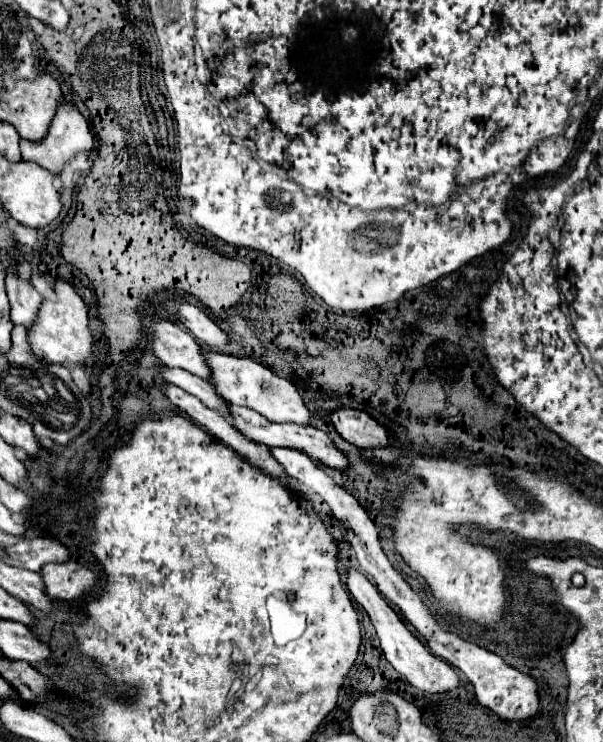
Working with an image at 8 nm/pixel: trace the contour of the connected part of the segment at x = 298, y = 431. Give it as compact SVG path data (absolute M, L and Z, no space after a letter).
M229 405L229 413L231 413L231 423L235 425L235 429L239 429L241 433L247 433L247 437L251 437L251 441L259 441L265 443L269 447L291 447L291 449L301 449L305 451L309 457L313 457L315 461L327 465L327 467L337 467L337 469L347 469L349 461L347 457L335 449L333 441L319 429L315 427L305 427L305 425L289 425L289 423L275 423L275 421L267 421L267 417L255 413L253 409L247 407L237 407L237 405Z

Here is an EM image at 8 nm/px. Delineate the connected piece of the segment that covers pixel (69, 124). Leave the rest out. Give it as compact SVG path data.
M65 99L59 103L59 109L55 111L55 121L51 121L51 129L47 129L47 137L43 137L43 141L23 141L21 139L21 157L25 161L35 161L35 163L39 163L41 167L45 167L53 173L63 169L63 165L75 153L91 155L95 149L97 149L97 141L95 141L95 137L89 129L89 123L79 113L79 109Z

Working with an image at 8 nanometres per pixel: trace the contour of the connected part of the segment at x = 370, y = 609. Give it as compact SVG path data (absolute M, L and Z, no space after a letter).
M351 569L347 573L347 587L349 587L353 599L367 611L367 615L369 615L375 631L377 631L377 639L379 639L379 645L383 649L385 659L395 667L395 671L405 681L409 681L415 689L431 693L431 695L447 693L447 691L453 691L453 689L459 687L459 675L457 675L457 671L449 663L445 663L443 659L435 657L427 647L421 645L421 641L405 627L405 623L401 621L401 617L387 605L387 601L381 597L381 593L377 591L377 587L365 575L361 575L359 571Z

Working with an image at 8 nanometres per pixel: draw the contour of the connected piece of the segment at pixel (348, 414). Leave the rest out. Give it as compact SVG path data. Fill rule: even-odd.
M333 409L329 413L329 419L335 431L355 447L377 449L377 447L387 447L393 441L391 433L365 411Z

